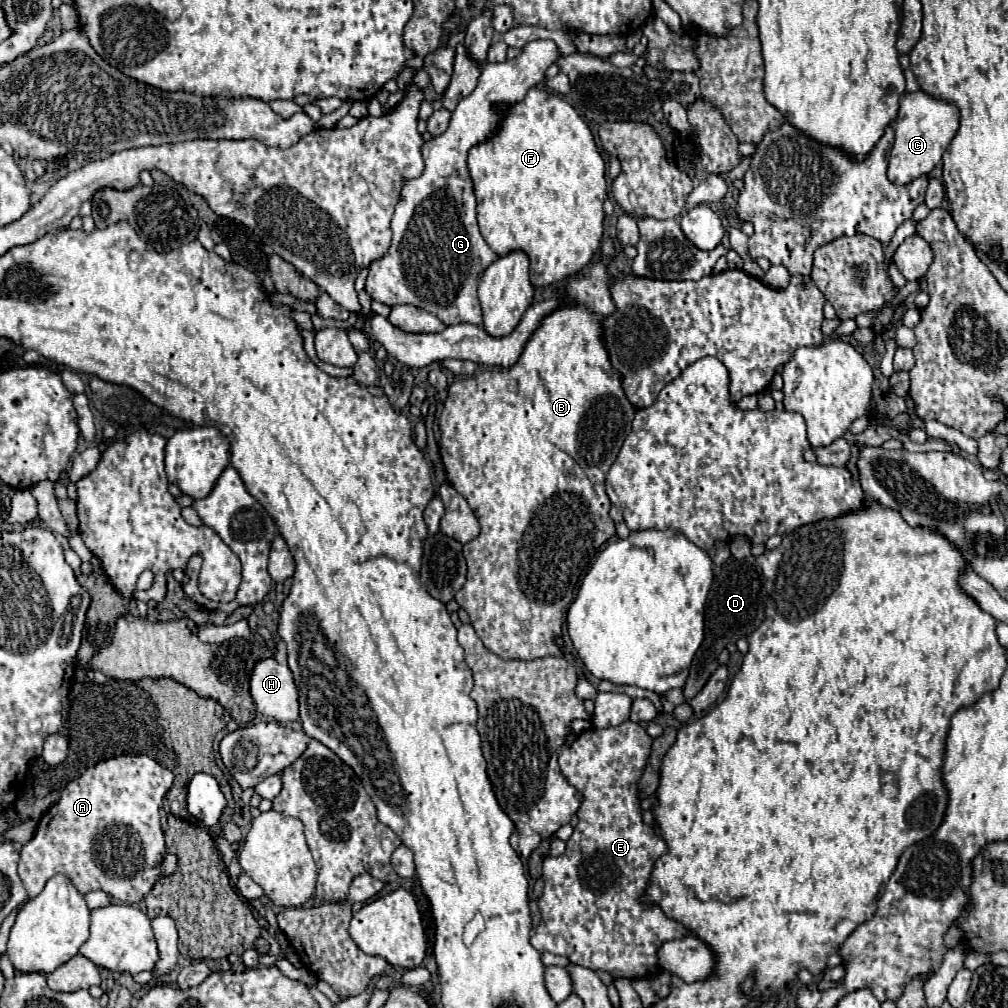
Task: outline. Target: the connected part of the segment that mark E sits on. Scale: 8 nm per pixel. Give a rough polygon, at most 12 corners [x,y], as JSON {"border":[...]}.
{"border":[[643,725],[559,747],[583,793],[543,861],[537,951],[657,975],[689,935],[641,901],[665,841],[635,789]]}

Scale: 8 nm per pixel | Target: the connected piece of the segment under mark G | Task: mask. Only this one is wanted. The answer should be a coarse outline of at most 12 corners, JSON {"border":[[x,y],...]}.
{"border":[[531,41],[487,63],[403,183],[391,249],[365,291],[443,323],[481,323],[497,259],[477,227],[467,153],[545,79]]}

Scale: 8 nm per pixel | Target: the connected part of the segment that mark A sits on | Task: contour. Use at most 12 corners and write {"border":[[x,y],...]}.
{"border":[[111,757],[61,791],[19,853],[29,899],[57,873],[137,903],[177,859],[173,773]]}

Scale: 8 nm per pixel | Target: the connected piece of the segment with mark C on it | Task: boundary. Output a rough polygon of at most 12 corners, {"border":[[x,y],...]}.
{"border":[[905,93],[889,181],[929,175],[957,129],[957,107]]}

